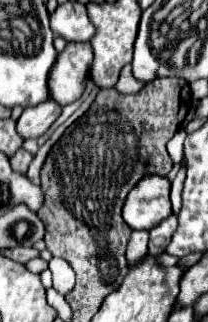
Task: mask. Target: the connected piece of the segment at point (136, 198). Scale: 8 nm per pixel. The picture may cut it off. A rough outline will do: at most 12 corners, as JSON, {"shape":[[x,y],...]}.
{"shape":[[145,176],[127,194],[123,220],[151,230],[171,216],[171,182]]}

